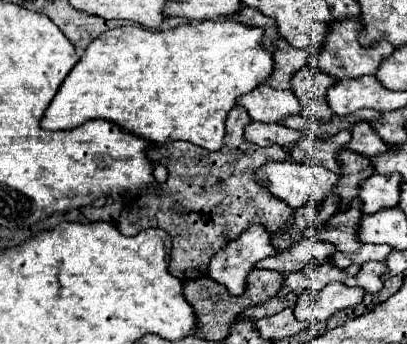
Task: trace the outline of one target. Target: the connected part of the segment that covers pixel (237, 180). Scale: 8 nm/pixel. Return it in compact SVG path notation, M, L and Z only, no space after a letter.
M233 106L227 114L225 144L217 152L191 146L189 142L149 144L145 150L145 156L151 162L167 168L169 178L163 184L155 184L153 190L143 188L135 198L131 198L119 216L117 228L125 236L135 236L137 228L165 230L173 242L169 272L179 280L187 282L205 276L213 252L221 250L225 240L237 238L245 228L261 224L267 232L275 234L281 224L293 216L293 208L281 204L275 196L269 196L269 192L255 182L255 170L261 164L285 160L287 152L283 146L261 148L245 142L243 130L249 122L251 118L245 108Z

